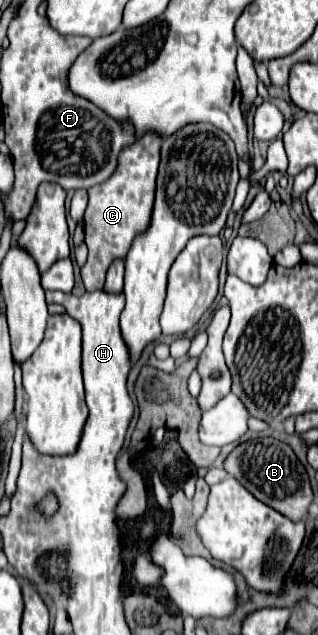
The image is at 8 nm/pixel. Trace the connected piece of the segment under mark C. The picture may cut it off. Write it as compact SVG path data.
M150 131L144 133L134 145L126 147L120 153L118 169L114 171L114 175L108 181L88 189L88 209L84 215L88 261L80 269L86 291L96 291L104 287L104 275L110 263L116 257L124 259L132 245L132 239L148 227L152 217L152 205L154 205L160 145L162 145L160 135Z

